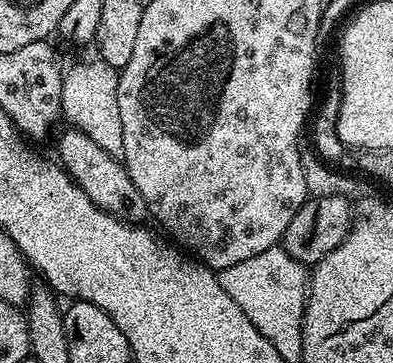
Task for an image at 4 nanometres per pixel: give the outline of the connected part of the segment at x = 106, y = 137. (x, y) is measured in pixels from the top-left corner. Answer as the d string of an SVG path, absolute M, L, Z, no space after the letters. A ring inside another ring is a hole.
M100 61L94 63L73 63L64 68L61 114L72 126L77 127L95 145L107 149L107 153L123 156L123 124L119 118L119 97L117 96L118 68Z

